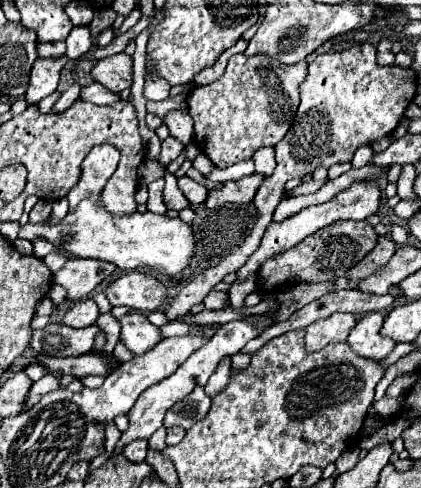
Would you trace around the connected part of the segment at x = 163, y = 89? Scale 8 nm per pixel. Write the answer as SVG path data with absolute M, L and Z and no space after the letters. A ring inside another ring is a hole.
M156 74L146 76L146 84L144 84L146 100L164 100L168 98L168 92L170 92L170 84L164 78Z

